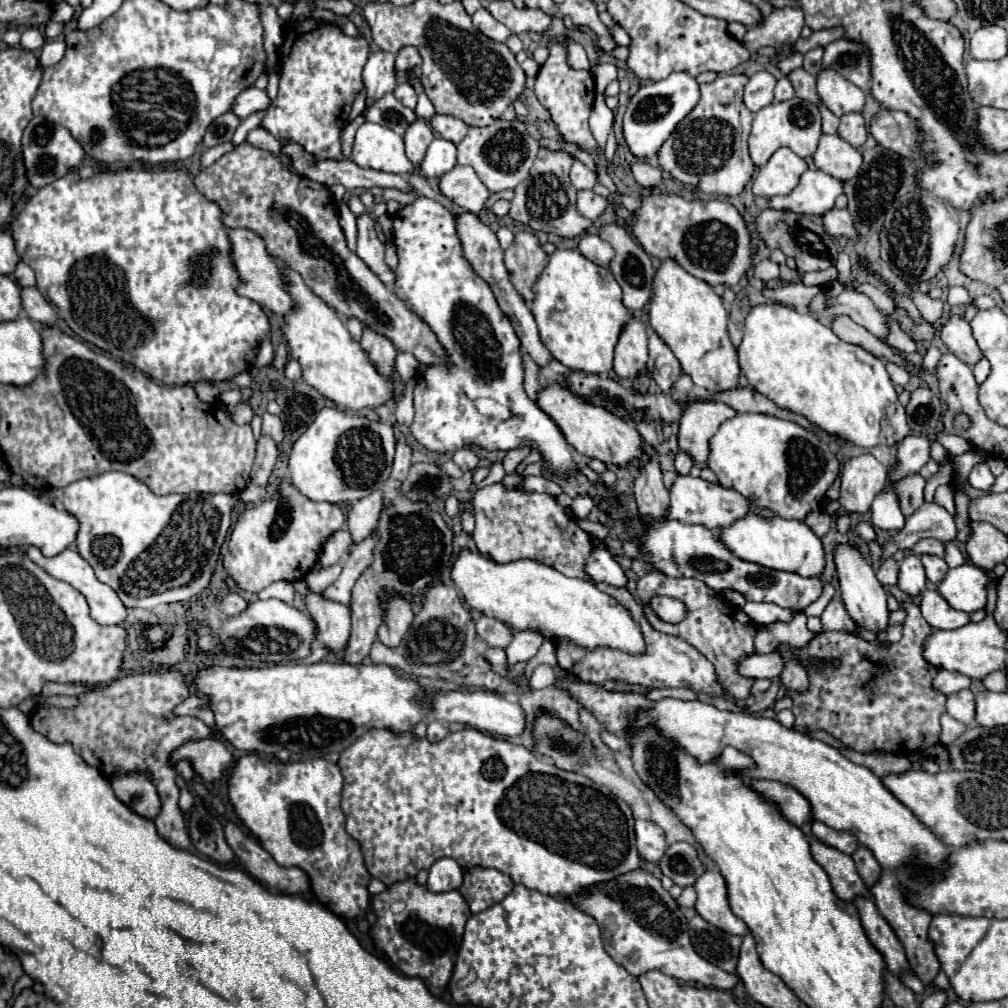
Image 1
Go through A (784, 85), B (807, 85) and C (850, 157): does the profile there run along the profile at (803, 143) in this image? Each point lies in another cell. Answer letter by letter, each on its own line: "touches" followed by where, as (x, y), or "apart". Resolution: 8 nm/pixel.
A: touches (784, 100)
B: touches (807, 101)
C: touches (816, 146)

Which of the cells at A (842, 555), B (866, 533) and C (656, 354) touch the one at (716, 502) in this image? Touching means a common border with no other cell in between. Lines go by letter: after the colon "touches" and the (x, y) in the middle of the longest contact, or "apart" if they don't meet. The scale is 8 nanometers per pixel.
A: apart
B: apart
C: apart

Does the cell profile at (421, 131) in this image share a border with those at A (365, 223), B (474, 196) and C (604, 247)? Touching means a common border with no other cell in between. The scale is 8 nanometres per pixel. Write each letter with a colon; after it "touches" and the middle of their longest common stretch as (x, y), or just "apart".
A: apart
B: apart
C: apart

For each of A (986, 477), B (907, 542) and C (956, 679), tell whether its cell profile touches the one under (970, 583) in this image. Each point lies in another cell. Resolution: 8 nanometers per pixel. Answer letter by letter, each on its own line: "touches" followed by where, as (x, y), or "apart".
A: apart
B: apart
C: apart

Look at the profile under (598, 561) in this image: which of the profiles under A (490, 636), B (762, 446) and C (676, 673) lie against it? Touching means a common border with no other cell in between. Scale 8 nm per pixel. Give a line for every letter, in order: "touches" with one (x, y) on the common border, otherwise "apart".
A: apart
B: apart
C: touches (610, 584)

